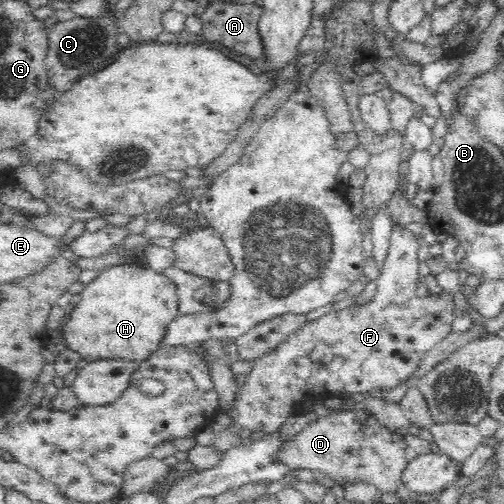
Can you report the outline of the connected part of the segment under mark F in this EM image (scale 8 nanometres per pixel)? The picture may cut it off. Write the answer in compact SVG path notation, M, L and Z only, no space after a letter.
M403 225L393 226L391 232L391 240L389 249L386 256L386 262L384 262L384 270L380 271L379 277L375 280L377 282L374 298L367 302L366 306L359 307L357 304L348 306L344 310L333 311L315 320L305 320L303 325L300 325L295 331L292 331L286 340L283 340L276 348L273 348L270 352L263 354L260 358L257 358L252 362L252 367L246 375L246 381L242 386L239 386L238 392L236 392L231 405L227 408L226 413L232 420L232 423L238 428L246 428L250 432L262 432L264 436L268 434L274 434L279 432L284 422L288 422L288 418L292 416L294 412L294 406L298 402L308 402L312 400L324 400L328 396L339 396L341 392L350 393L362 393L368 394L371 390L388 390L392 389L400 384L410 383L412 378L416 378L418 374L419 364L425 354L434 348L435 344L438 344L447 334L452 332L451 324L456 319L454 313L454 302L449 294L439 290L437 294L429 294L426 297L418 296L415 291L419 284L417 280L417 264L418 264L418 240L417 238Z

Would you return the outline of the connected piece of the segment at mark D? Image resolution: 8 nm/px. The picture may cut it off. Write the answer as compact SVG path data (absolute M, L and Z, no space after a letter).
M352 410L352 412L336 412L328 417L313 419L298 434L290 437L284 443L278 457L292 469L304 468L306 470L319 470L322 474L330 476L343 486L348 484L362 484L362 482L375 487L380 494L400 493L402 474L409 463L404 450L408 447L404 435L392 432L384 426L377 418L367 411Z

